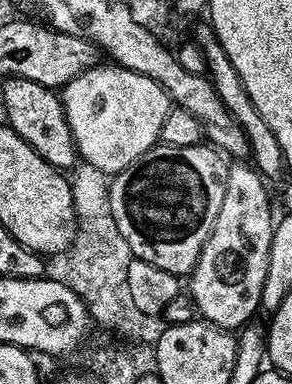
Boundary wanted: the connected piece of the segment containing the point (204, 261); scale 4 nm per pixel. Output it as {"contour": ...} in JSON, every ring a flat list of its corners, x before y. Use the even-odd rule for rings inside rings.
{"contour":[[236,162,228,169,228,181,224,187,224,197,222,198,222,210,218,210,218,218,214,222,214,226,210,230,210,234,206,238,206,242,202,246,202,254,198,258,198,262,194,266,194,270,190,273,186,280,186,288,193,298,195,307,198,309,199,315,207,320,209,324,214,324,218,328,225,330,237,330,248,319,251,318,255,312,260,308,260,295,264,289,266,282,266,270,268,269,268,259,270,258,270,246,272,245,272,229,274,227,274,216,272,220,272,204,268,201,268,188,264,176,256,170,251,163,240,164,244,162]]}

